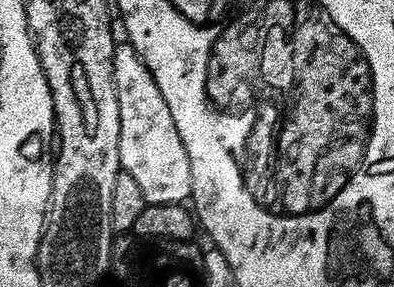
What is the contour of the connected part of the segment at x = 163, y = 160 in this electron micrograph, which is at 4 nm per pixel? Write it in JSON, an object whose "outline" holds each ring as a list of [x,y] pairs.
{"outline":[[[129,42],[115,43],[112,54],[112,78],[116,86],[116,102],[120,106],[120,154],[121,171],[132,174],[140,186],[147,204],[181,204],[191,199],[192,174],[184,142],[172,122],[168,102],[160,94],[156,78],[144,66],[140,54]]]}

